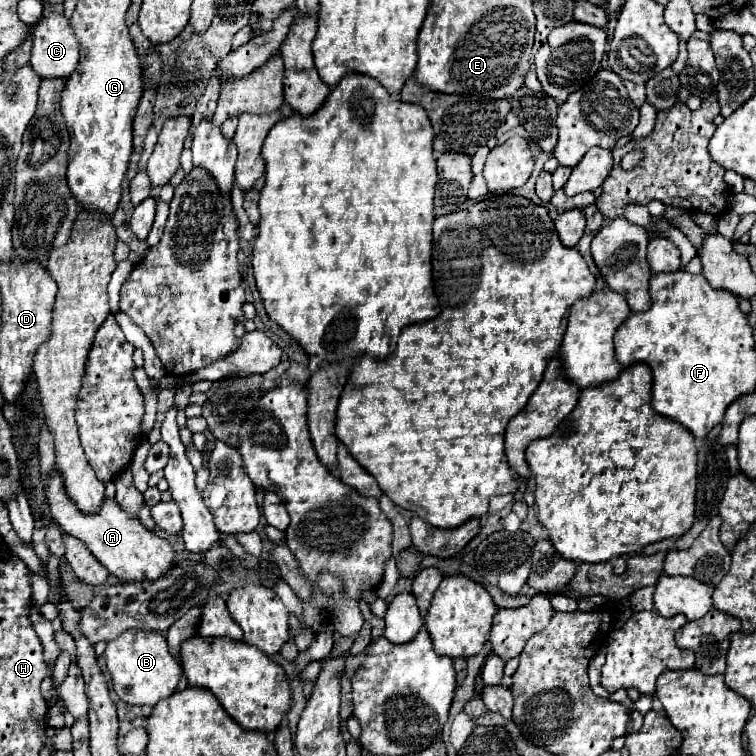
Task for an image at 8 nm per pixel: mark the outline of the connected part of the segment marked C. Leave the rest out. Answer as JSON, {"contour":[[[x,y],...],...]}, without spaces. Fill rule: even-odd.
{"contour":[[[50,14],[32,30],[32,68],[42,78],[68,78],[80,58],[80,44],[64,14]]]}

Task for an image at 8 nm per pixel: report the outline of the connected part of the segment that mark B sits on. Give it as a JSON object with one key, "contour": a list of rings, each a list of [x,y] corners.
{"contour":[[[128,630],[116,640],[108,642],[104,656],[108,662],[108,670],[112,674],[112,688],[126,704],[156,706],[160,700],[172,696],[178,690],[182,666],[170,654],[166,638],[160,632]]]}

